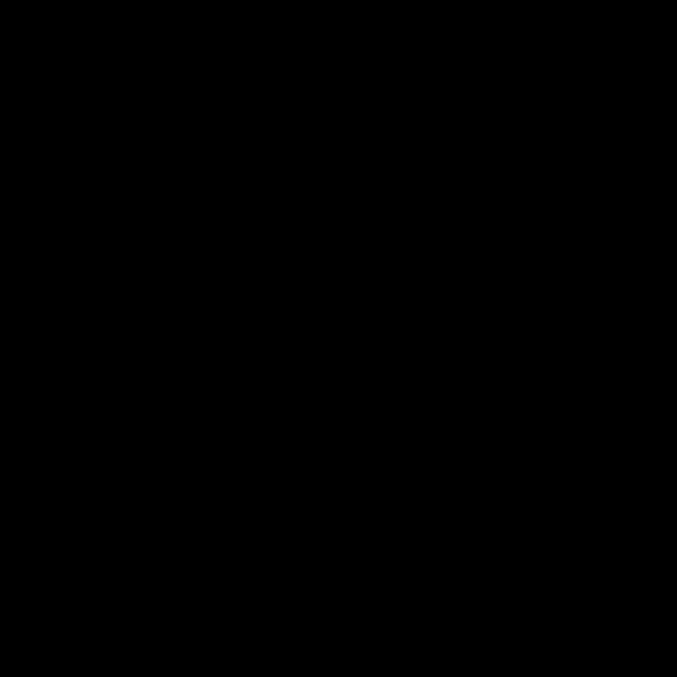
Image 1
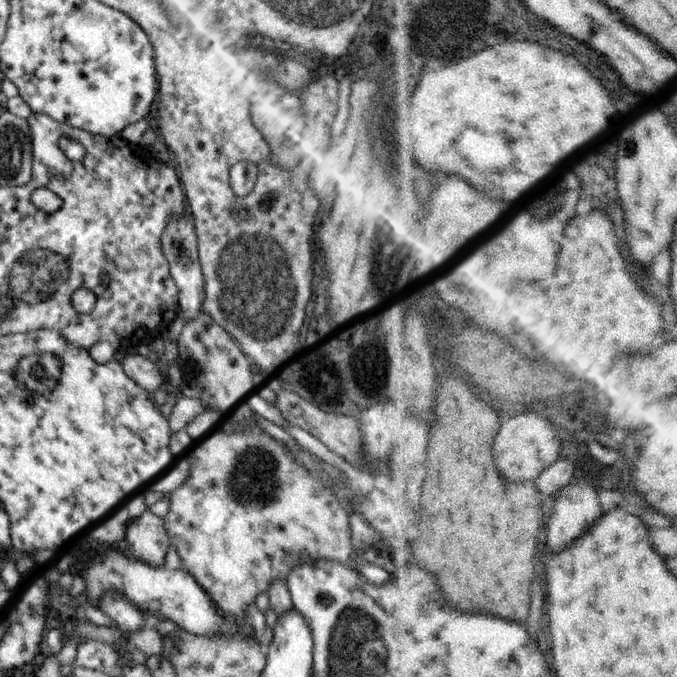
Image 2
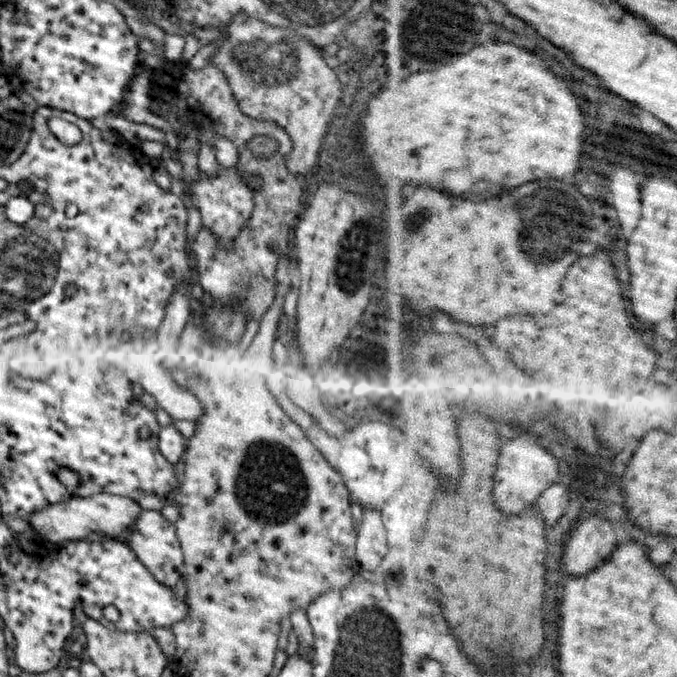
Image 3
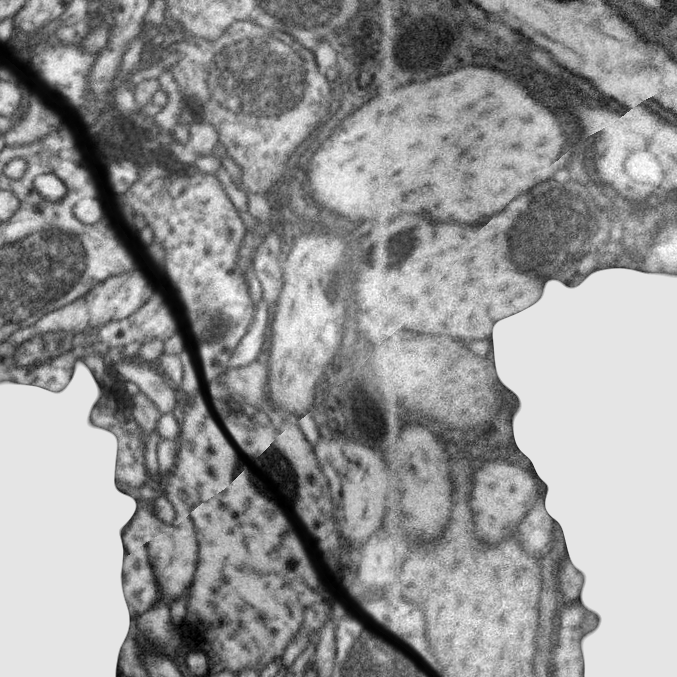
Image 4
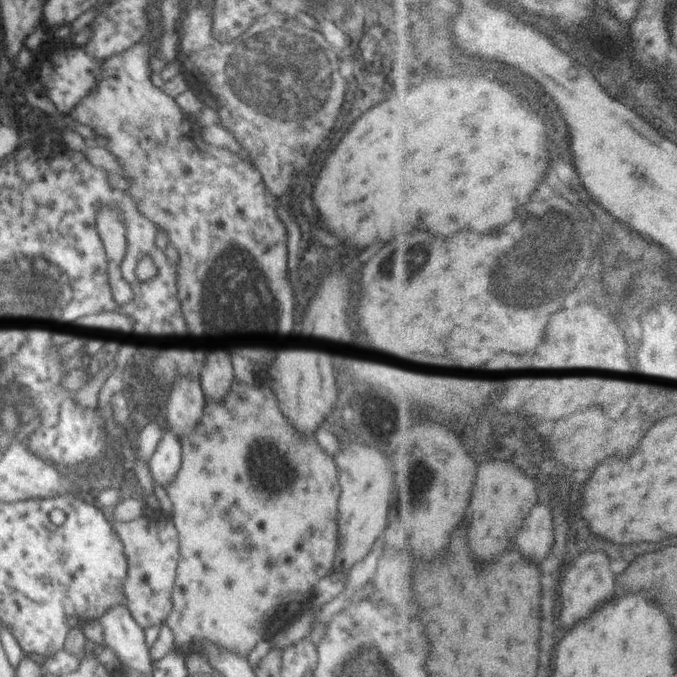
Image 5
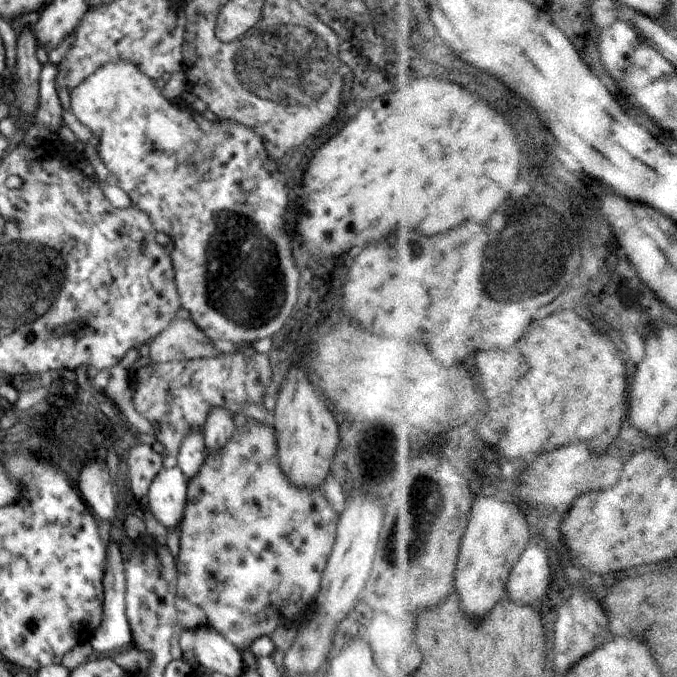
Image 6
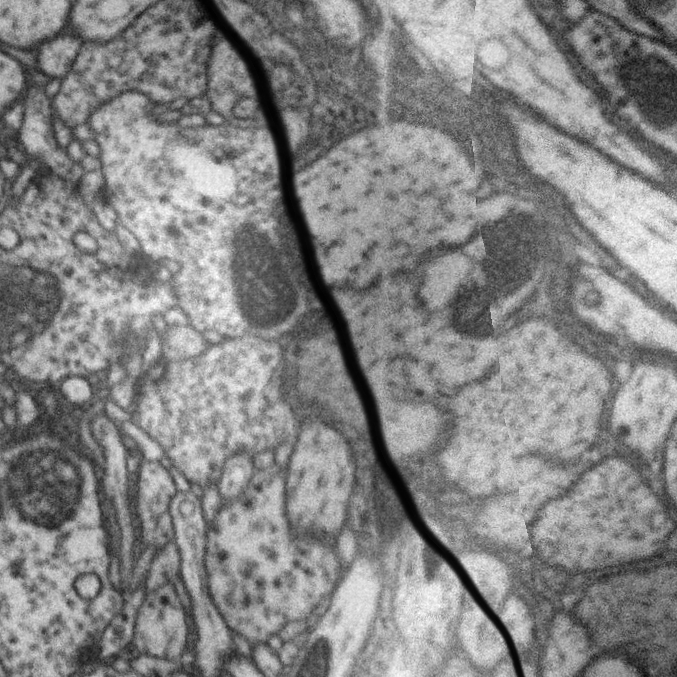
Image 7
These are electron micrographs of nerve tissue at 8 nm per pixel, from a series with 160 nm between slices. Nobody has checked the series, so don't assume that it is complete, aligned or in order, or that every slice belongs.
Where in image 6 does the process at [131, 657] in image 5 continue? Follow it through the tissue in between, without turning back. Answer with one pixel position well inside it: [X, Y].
[114, 634]

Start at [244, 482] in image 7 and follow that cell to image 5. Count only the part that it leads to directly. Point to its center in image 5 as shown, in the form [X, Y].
[217, 377]

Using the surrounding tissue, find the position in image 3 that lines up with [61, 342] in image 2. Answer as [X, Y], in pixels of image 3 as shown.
[41, 330]

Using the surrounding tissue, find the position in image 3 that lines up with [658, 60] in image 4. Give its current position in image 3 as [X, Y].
[660, 52]

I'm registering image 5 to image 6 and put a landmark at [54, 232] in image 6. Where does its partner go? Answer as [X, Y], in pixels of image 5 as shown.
[53, 250]

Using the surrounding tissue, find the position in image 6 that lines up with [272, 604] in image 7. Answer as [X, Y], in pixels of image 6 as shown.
[263, 591]

